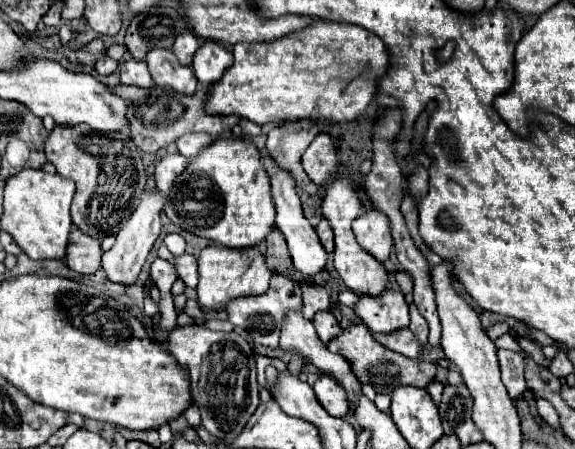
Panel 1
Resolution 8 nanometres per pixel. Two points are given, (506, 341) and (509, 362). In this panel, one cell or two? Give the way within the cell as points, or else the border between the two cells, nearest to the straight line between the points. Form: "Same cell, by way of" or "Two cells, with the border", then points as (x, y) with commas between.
Two cells, with the border (497, 350), (506, 349), (507, 351), (514, 351), (515, 353), (519, 354), (523, 353)

